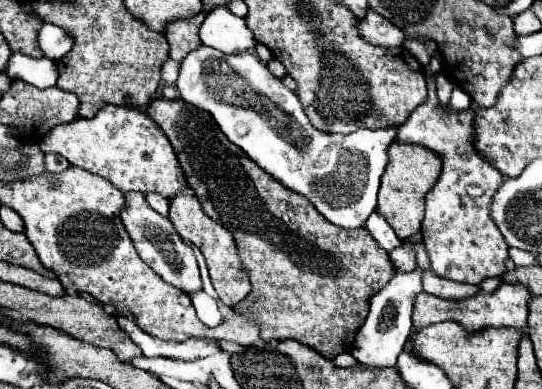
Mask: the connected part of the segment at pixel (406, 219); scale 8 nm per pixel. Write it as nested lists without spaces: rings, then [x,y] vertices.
[[[394,141],[388,155],[390,163],[384,171],[382,185],[378,191],[378,213],[386,217],[386,221],[392,225],[400,241],[406,241],[406,237],[420,231],[424,219],[424,197],[438,181],[438,175],[442,171],[442,159],[428,147],[402,141]]]

